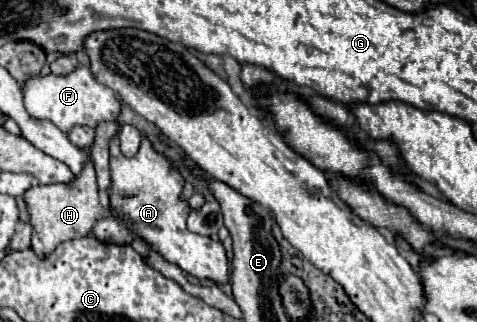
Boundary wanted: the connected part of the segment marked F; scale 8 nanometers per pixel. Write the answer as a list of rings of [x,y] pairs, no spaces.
[[[80,64],[78,70],[66,76],[36,76],[26,82],[24,90],[24,106],[28,114],[40,120],[50,120],[62,132],[70,132],[74,126],[96,126],[104,120],[116,120],[120,114],[120,100],[114,90],[96,82],[88,64]]]

